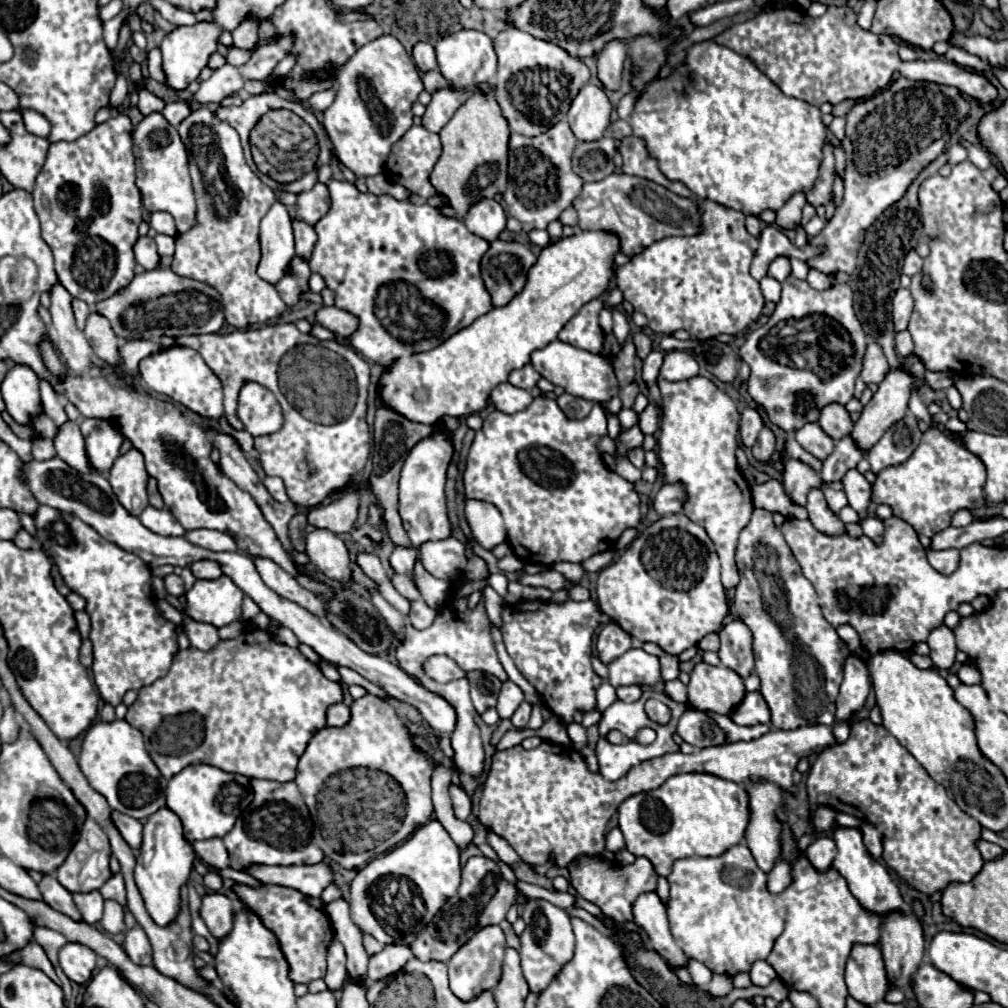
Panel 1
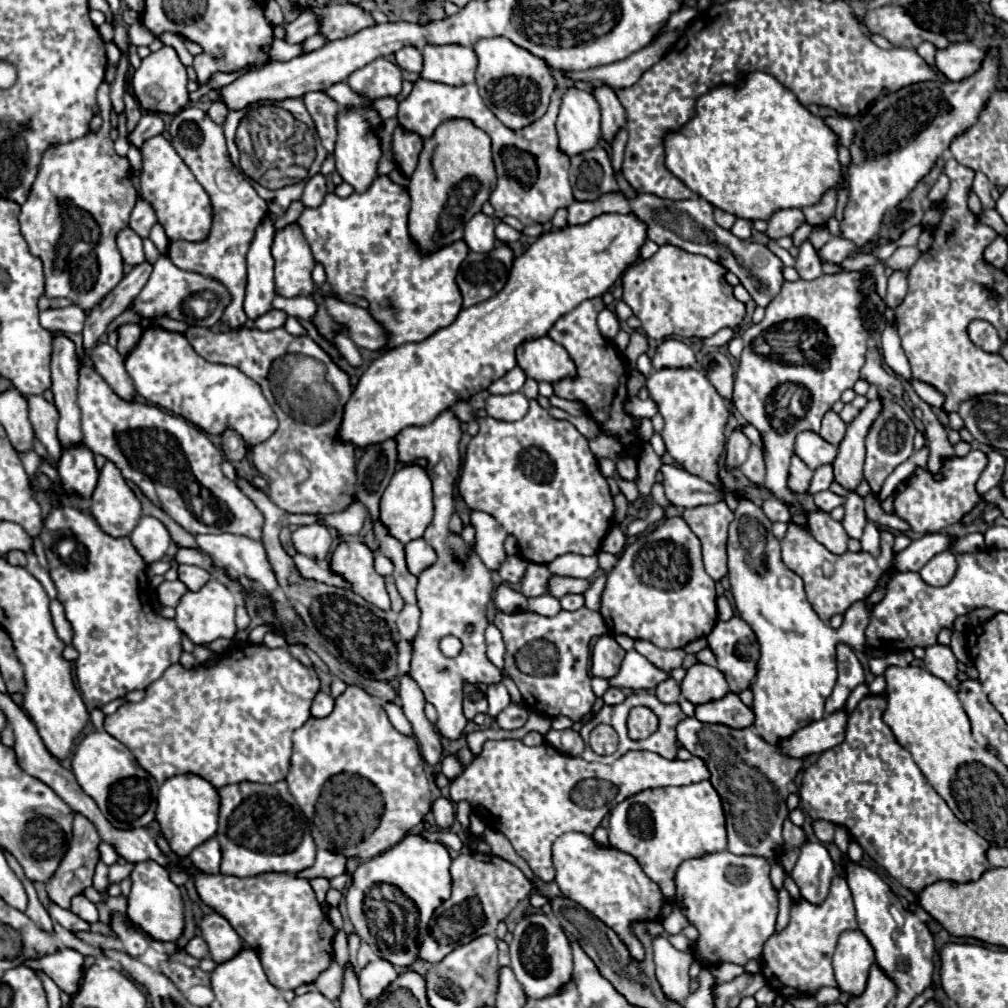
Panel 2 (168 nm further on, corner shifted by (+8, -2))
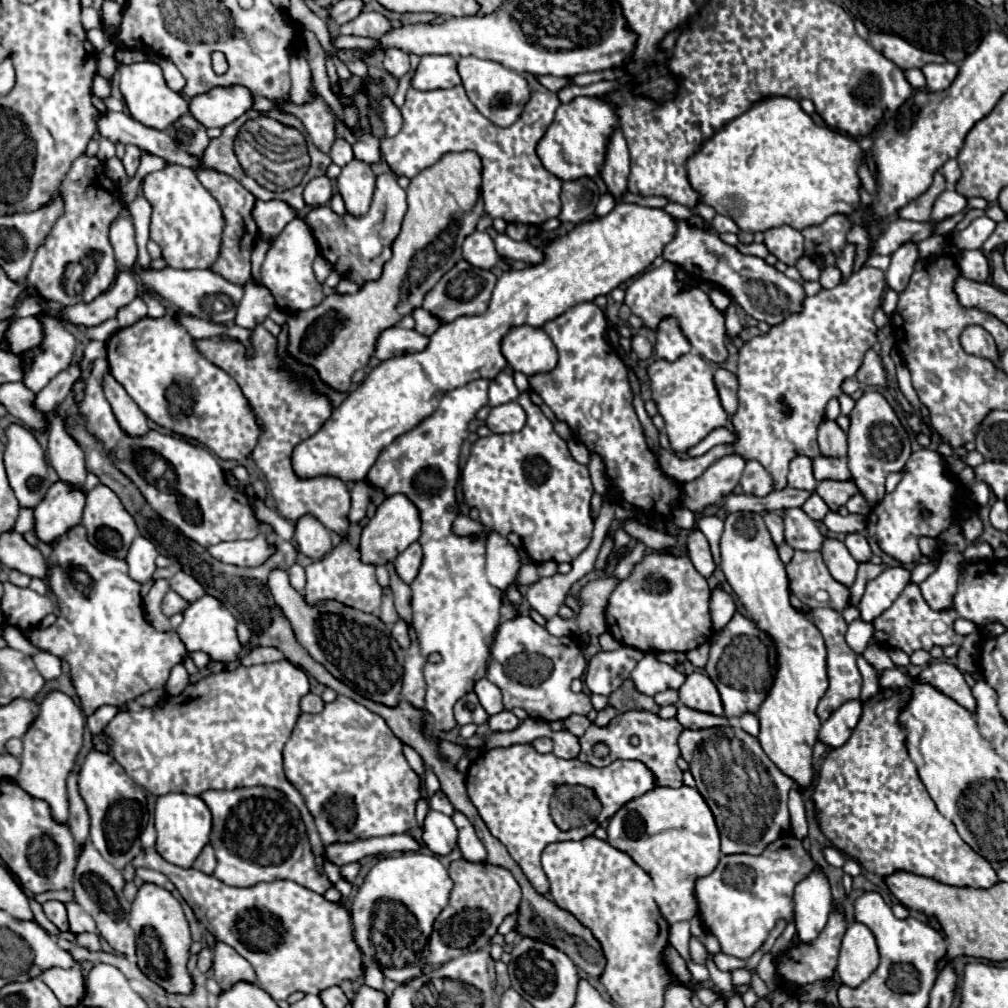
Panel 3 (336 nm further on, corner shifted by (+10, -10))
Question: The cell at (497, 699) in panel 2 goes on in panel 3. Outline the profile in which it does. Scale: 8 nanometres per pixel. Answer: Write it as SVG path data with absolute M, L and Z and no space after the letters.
M480 679L480 681L476 683L474 691L476 691L478 699L480 699L480 705L484 707L484 711L486 711L488 715L496 715L496 713L504 711L502 693L500 693L500 689L498 689L494 683L490 683L488 679Z

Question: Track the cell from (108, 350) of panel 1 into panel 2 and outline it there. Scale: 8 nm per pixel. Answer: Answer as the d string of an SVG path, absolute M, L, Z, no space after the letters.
M108 343L96 345L92 349L90 359L94 363L94 369L102 375L102 379L112 387L112 391L120 399L132 401L136 397L134 383L124 369L124 357L120 357L120 353L114 347L110 347Z

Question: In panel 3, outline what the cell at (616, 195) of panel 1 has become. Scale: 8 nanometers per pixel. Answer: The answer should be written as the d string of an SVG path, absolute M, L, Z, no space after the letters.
M676 219L676 235L664 247L662 257L678 267L682 267L696 281L708 281L724 289L748 315L756 321L766 321L770 325L782 323L788 315L802 309L802 299L806 297L800 283L788 279L776 267L768 265L764 259L746 255L736 247L724 243L718 233L696 227L688 219Z

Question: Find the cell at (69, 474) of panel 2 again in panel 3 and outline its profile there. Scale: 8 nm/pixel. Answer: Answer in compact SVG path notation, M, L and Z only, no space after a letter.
M56 481L44 501L34 509L34 531L38 539L52 543L82 519L86 493L66 481Z

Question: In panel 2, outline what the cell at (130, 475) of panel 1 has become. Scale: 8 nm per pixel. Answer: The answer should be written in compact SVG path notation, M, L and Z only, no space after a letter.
M106 463L100 471L90 499L90 513L110 537L130 537L142 517L140 501L112 463Z

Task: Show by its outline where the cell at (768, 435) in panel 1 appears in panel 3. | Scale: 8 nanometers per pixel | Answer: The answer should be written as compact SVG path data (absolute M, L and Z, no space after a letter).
M748 461L746 463L740 485L742 485L744 493L756 495L756 497L766 497L772 491L772 479L758 461Z

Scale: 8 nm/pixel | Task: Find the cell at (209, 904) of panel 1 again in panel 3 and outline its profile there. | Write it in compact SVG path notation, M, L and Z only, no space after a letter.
M216 941L212 953L214 953L212 959L214 979L222 989L232 987L236 981L252 981L252 983L256 981L252 965L246 959L242 959L242 955L238 955L238 951L234 951L230 945Z

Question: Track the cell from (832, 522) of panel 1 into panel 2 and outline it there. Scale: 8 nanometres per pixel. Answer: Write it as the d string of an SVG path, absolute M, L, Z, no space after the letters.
M824 511L808 513L808 527L810 527L812 537L834 555L842 555L848 551L848 535L842 523L834 521L828 513Z

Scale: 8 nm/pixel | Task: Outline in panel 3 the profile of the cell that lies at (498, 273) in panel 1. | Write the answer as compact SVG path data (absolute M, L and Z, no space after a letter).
M460 259L440 281L438 285L426 295L424 299L424 309L432 311L434 315L438 315L442 319L442 323L450 323L456 317L462 315L480 315L486 311L490 297L492 297L492 289L496 285L498 277L492 271L486 269L478 269L470 263L466 263L464 259Z

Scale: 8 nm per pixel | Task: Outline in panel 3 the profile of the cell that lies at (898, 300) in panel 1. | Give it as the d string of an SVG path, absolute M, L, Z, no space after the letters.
M908 243L908 245L902 245L898 251L892 253L890 257L890 267L886 271L886 283L890 289L894 291L902 291L906 289L910 277L912 277L912 271L914 271L914 263L918 259L918 249L916 249L916 243Z

